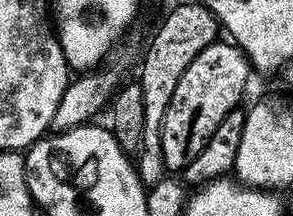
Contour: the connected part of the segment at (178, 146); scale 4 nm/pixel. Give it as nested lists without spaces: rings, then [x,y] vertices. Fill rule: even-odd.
[[[215,39],[196,55],[196,59],[192,59],[192,63],[188,63],[184,75],[180,75],[180,83],[176,83],[176,91],[172,91],[172,99],[162,120],[160,147],[167,170],[181,171],[200,155],[220,119],[224,119],[228,111],[239,108],[241,101],[238,100],[250,81],[250,73],[250,60],[237,45],[226,39]]]

